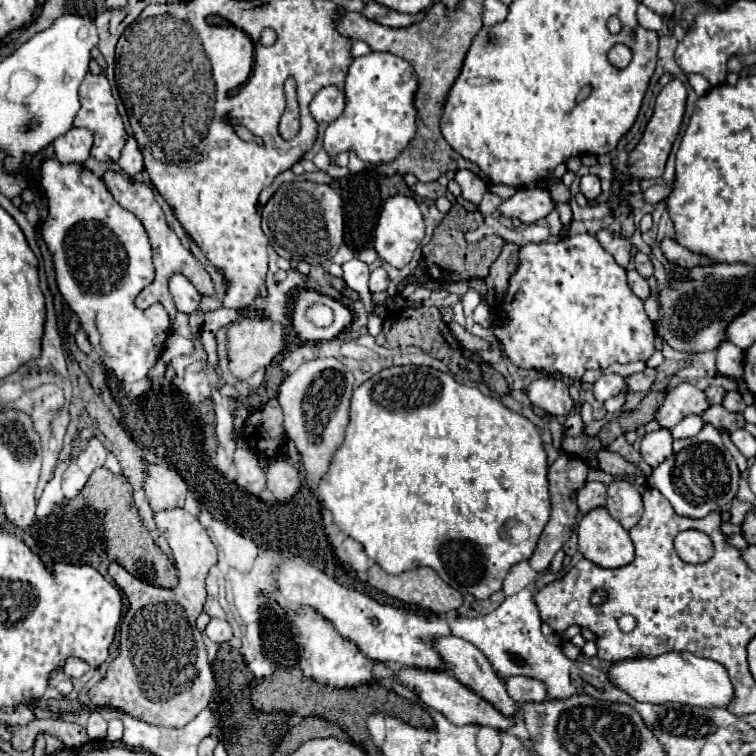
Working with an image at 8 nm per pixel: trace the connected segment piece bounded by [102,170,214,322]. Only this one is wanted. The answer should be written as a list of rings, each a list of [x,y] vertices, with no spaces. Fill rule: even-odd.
[[[106,170],[104,176],[102,176],[102,180],[104,180],[106,188],[110,190],[110,194],[114,196],[114,200],[116,200],[122,208],[130,210],[132,214],[136,214],[136,216],[142,220],[142,224],[144,224],[144,228],[146,228],[146,232],[148,232],[148,236],[150,236],[150,244],[152,244],[152,252],[154,252],[156,278],[154,278],[154,282],[152,282],[150,286],[146,286],[146,288],[142,290],[142,294],[136,298],[136,306],[142,308],[142,310],[146,310],[146,308],[150,308],[152,304],[162,304],[162,306],[166,308],[166,312],[170,314],[170,320],[174,322],[174,318],[176,318],[176,306],[174,306],[174,300],[172,300],[170,290],[168,290],[168,280],[170,280],[174,274],[178,274],[178,272],[180,272],[182,276],[186,276],[200,294],[212,296],[212,294],[214,294],[214,282],[212,282],[210,274],[206,272],[204,264],[200,264],[200,262],[196,260],[196,256],[180,244],[178,236],[176,236],[174,230],[168,226],[168,222],[166,222],[166,218],[164,218],[164,212],[162,212],[160,204],[158,204],[156,198],[154,198],[152,186],[146,184],[146,182],[134,182],[132,178],[128,178],[128,176],[120,174],[120,172],[114,172],[114,170]]]

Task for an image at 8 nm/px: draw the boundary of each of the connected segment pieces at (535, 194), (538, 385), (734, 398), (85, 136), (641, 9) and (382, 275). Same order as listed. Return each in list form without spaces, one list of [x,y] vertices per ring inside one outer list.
[[[540,188],[518,190],[512,198],[502,202],[498,210],[508,218],[518,218],[524,224],[536,224],[554,210],[554,200],[550,192]]]
[[[536,378],[526,394],[534,406],[540,406],[552,416],[566,416],[574,408],[568,384],[560,378]]]
[[[726,392],[726,396],[724,396],[724,408],[728,412],[744,412],[746,410],[746,404],[740,398],[738,392]]]
[[[70,128],[64,136],[54,140],[54,152],[56,158],[62,164],[84,164],[84,160],[90,156],[92,148],[92,132],[86,128]]]
[[[640,4],[638,6],[638,24],[642,28],[648,28],[648,30],[660,30],[662,28],[662,16],[658,16],[656,12],[652,12],[650,8]]]
[[[376,268],[370,274],[370,292],[386,292],[388,290],[388,274],[384,268]]]

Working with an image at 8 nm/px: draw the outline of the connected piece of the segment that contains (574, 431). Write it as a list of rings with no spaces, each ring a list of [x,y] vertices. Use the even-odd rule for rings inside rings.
[[[574,414],[572,418],[566,418],[564,422],[564,428],[570,436],[578,436],[582,432],[582,420],[580,420],[580,414]]]

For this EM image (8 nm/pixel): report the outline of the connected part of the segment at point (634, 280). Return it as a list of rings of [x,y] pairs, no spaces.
[[[628,270],[628,284],[632,288],[632,292],[640,298],[640,300],[646,300],[650,296],[650,286],[648,286],[648,280],[644,276],[640,276],[636,270]]]

